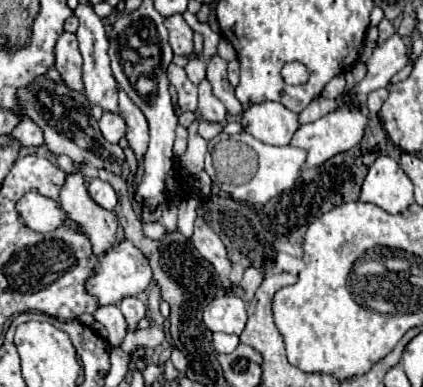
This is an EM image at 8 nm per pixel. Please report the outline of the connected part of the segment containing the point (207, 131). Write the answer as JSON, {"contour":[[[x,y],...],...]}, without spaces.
{"contour":[[[201,120],[201,122],[199,122],[199,130],[197,130],[197,132],[199,132],[199,134],[205,138],[205,140],[211,140],[213,136],[217,136],[217,134],[221,132],[221,128],[223,128],[221,124],[215,124],[215,122],[205,122],[205,120]]]}

